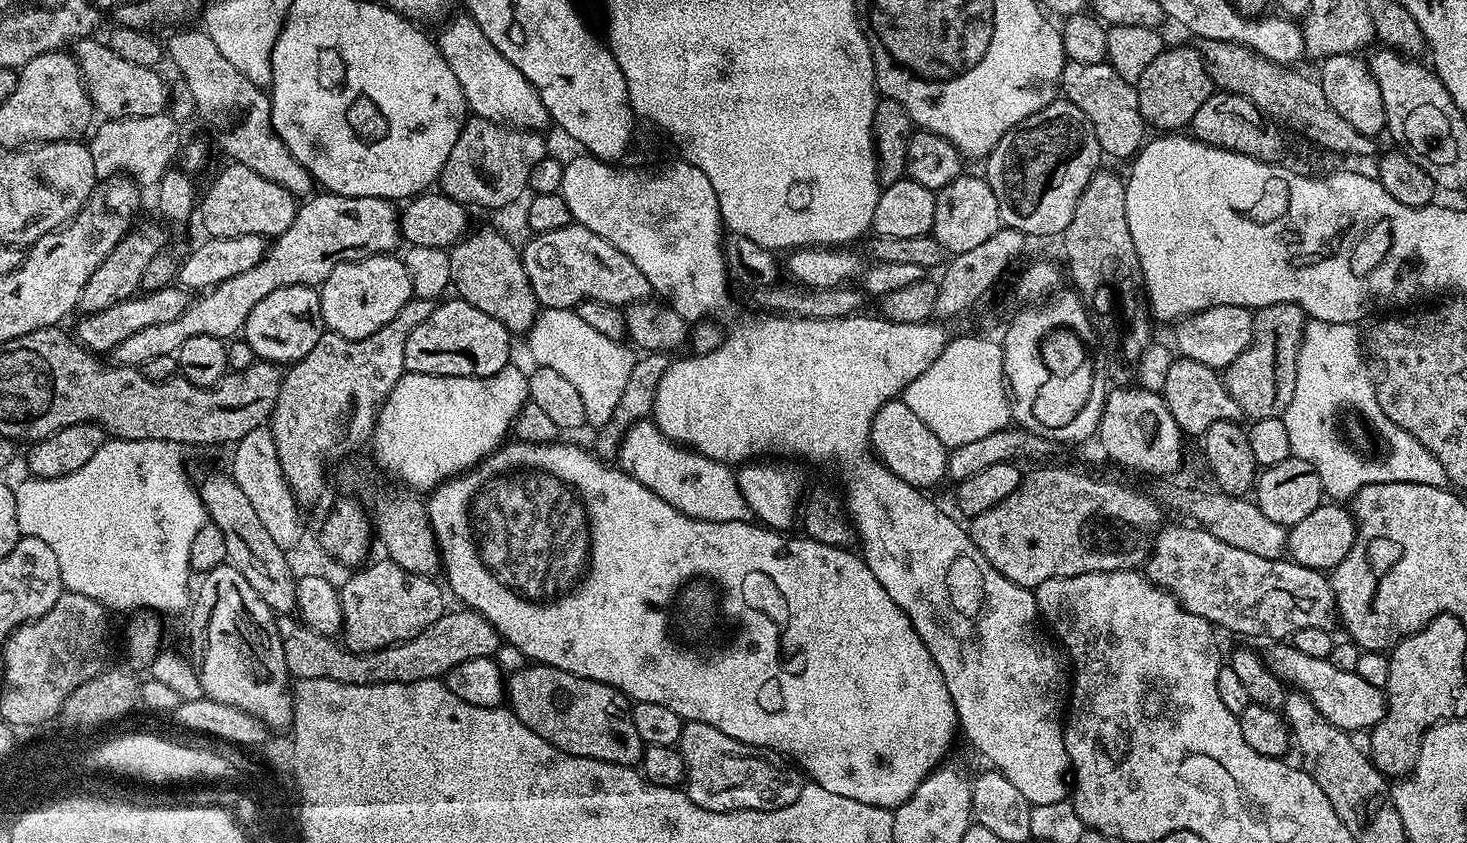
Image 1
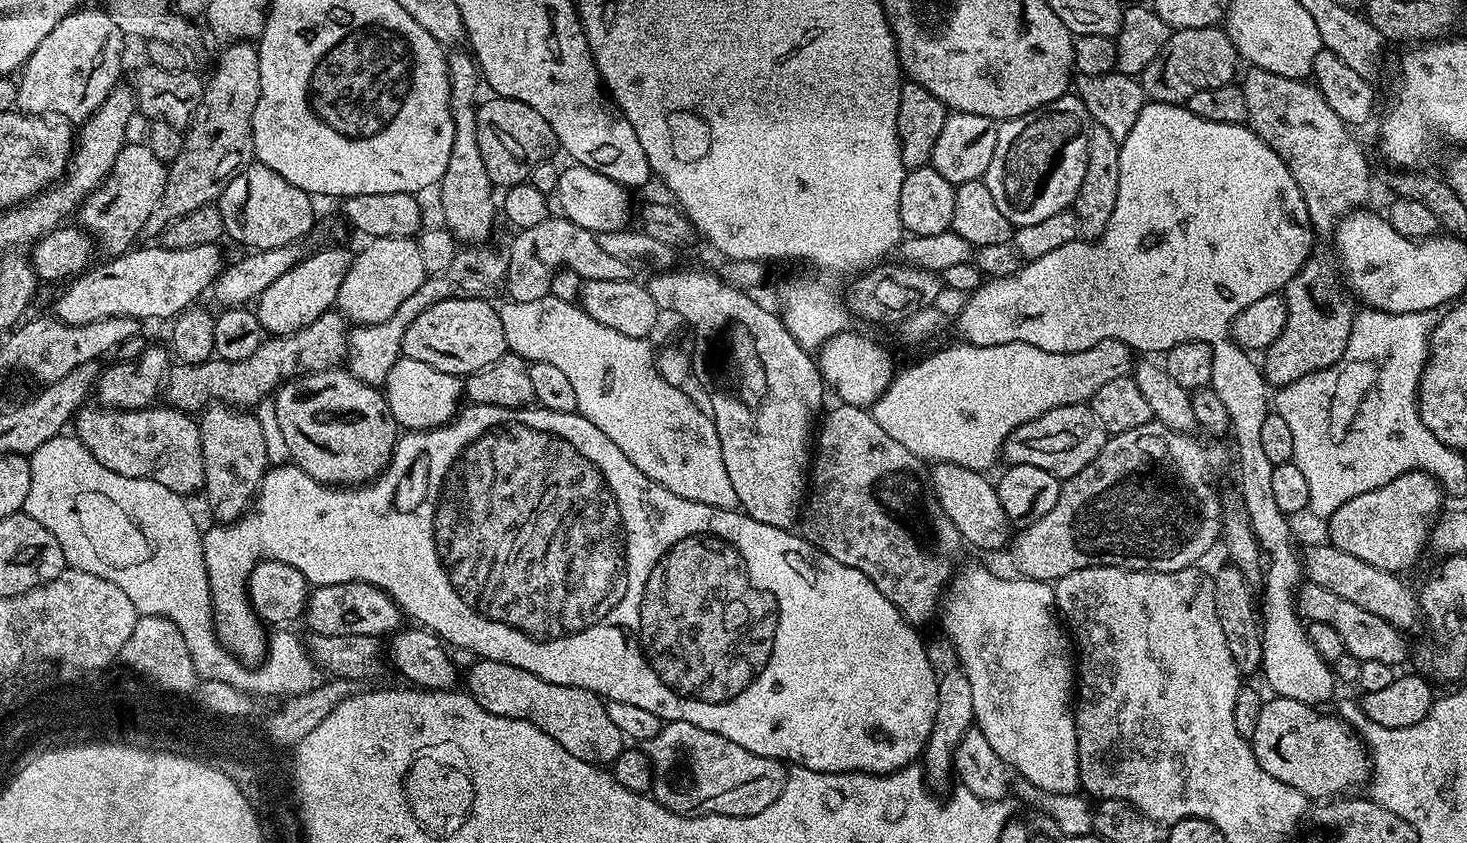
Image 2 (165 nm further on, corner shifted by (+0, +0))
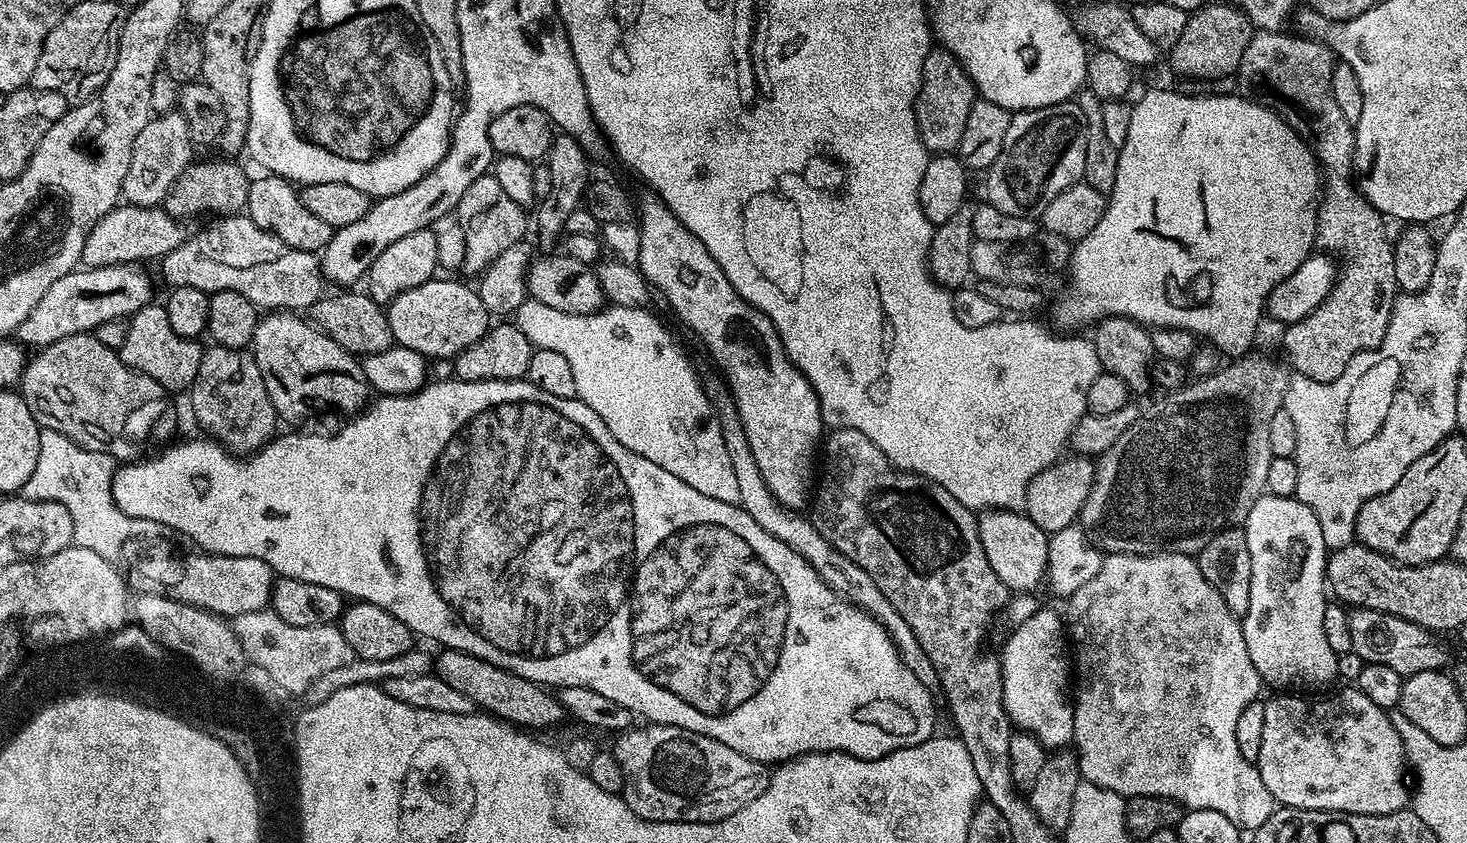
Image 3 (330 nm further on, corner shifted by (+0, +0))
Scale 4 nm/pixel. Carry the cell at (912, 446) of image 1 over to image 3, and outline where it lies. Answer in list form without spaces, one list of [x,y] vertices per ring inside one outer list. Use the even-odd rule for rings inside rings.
[[[993,509],[977,519],[978,534],[982,550],[986,550],[986,562],[994,569],[994,574],[1013,593],[1022,594],[1043,583],[1048,568],[1048,537],[1023,511],[1007,512]]]

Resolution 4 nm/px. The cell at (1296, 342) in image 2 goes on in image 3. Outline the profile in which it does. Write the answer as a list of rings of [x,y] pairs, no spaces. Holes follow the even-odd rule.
[[[1253,31],[1250,38],[1250,46],[1246,46],[1246,50],[1242,54],[1242,62],[1238,66],[1238,70],[1234,73],[1239,87],[1243,89],[1249,97],[1254,101],[1259,101],[1265,107],[1270,108],[1273,112],[1289,124],[1298,135],[1302,137],[1311,152],[1314,153],[1316,159],[1322,169],[1322,195],[1318,200],[1316,209],[1316,242],[1315,247],[1324,254],[1335,254],[1337,257],[1344,256],[1345,264],[1339,269],[1336,285],[1330,290],[1330,294],[1319,304],[1310,314],[1306,314],[1306,318],[1302,318],[1298,322],[1287,325],[1283,329],[1284,332],[1284,352],[1288,355],[1288,360],[1292,363],[1291,371],[1293,373],[1310,378],[1314,382],[1330,382],[1334,378],[1338,378],[1338,374],[1342,374],[1342,370],[1346,370],[1346,366],[1350,366],[1350,358],[1357,356],[1359,352],[1366,352],[1369,348],[1377,348],[1382,342],[1382,338],[1386,334],[1386,330],[1390,326],[1390,314],[1392,308],[1396,305],[1398,289],[1396,287],[1396,279],[1394,278],[1394,254],[1392,253],[1393,241],[1388,240],[1388,228],[1385,217],[1381,216],[1380,211],[1366,199],[1354,183],[1354,161],[1356,159],[1356,129],[1350,122],[1346,122],[1346,117],[1342,115],[1342,110],[1338,107],[1338,102],[1334,102],[1334,90],[1330,86],[1330,78],[1334,67],[1334,53],[1323,39],[1307,40],[1304,36],[1287,36],[1287,31],[1278,32],[1262,32]]]

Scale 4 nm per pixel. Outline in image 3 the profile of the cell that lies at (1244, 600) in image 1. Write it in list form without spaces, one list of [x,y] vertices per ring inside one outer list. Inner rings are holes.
[[[1352,608],[1348,613],[1350,632],[1354,634],[1353,652],[1362,657],[1365,664],[1381,664],[1398,670],[1405,678],[1414,674],[1422,674],[1422,670],[1439,672],[1447,669],[1448,652],[1439,635],[1420,628],[1414,622],[1403,620],[1397,616],[1384,616],[1378,610]]]

